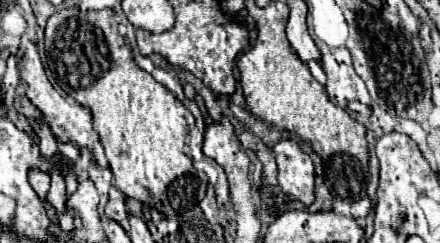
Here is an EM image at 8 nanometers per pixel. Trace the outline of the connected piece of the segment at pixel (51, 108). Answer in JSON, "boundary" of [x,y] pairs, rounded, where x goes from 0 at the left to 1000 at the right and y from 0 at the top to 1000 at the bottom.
{"boundary":[[[64,123],[64,132],[50,148],[45,206],[41,206],[36,239],[41,239],[45,337],[59,354],[59,395],[64,395],[64,412],[95,453],[95,469],[100,469],[100,494],[95,494],[95,502],[105,502],[105,510],[118,527],[118,543],[123,543],[123,560],[127,560],[132,576],[145,576],[145,584],[164,576],[177,609],[200,601],[200,609],[209,617],[209,609],[214,609],[214,584],[223,576],[223,551],[218,551],[214,527],[209,527],[209,469],[205,469],[200,444],[191,444],[191,436],[182,436],[182,428],[159,428],[159,420],[150,420],[150,412],[123,370],[123,354],[118,354],[114,329],[105,321],[100,263],[95,263],[95,247],[91,247],[86,206],[82,206],[82,140],[77,140],[73,123]]]}

